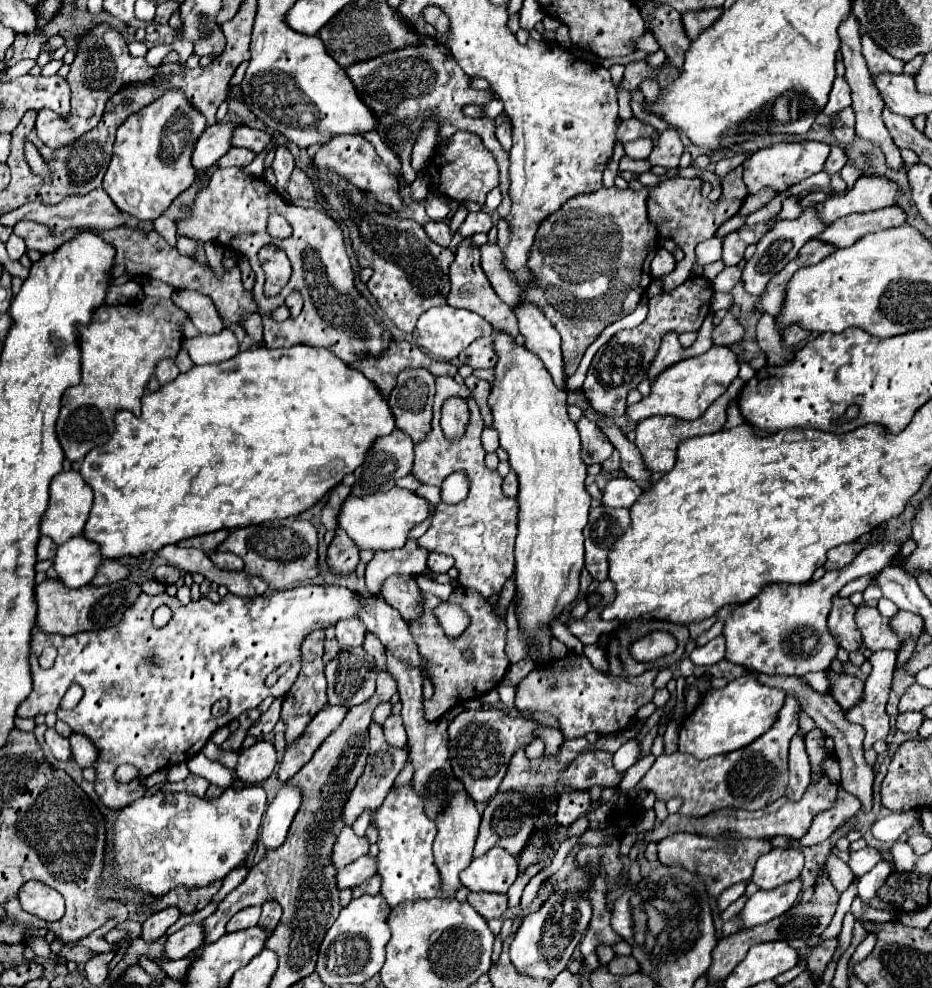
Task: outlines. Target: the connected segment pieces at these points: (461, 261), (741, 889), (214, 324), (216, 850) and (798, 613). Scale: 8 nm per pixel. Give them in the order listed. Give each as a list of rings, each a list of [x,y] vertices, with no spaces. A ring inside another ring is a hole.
[[[472,236],[464,238],[458,248],[456,248],[456,258],[450,266],[450,296],[448,296],[448,304],[454,308],[466,308],[470,312],[478,312],[478,316],[482,316],[484,320],[488,320],[494,328],[494,332],[506,332],[512,336],[518,336],[518,320],[512,312],[512,308],[508,304],[504,304],[496,292],[492,292],[492,286],[484,274],[484,270],[480,268],[480,248],[474,246]]]
[[[747,882],[735,884],[722,892],[722,896],[718,896],[718,910],[726,910],[730,904],[735,902],[745,893]]]
[[[176,290],[172,294],[172,300],[178,308],[182,308],[190,320],[194,322],[194,326],[198,328],[198,332],[202,334],[216,334],[224,328],[214,302],[194,290]]]
[[[262,786],[226,788],[218,798],[194,796],[188,792],[154,792],[142,796],[122,808],[114,820],[114,882],[118,888],[130,888],[142,896],[160,898],[172,888],[202,888],[216,880],[224,880],[238,868],[258,840],[262,814],[266,812],[266,792]]]
[[[884,542],[884,544],[870,544],[868,548],[864,548],[858,558],[854,560],[854,564],[844,566],[844,572],[826,572],[820,580],[810,580],[808,584],[782,584],[782,582],[772,582],[766,584],[762,588],[762,592],[758,596],[754,596],[750,602],[736,606],[728,618],[724,620],[724,640],[726,640],[726,660],[738,666],[744,666],[752,672],[760,672],[760,674],[780,674],[780,676],[804,676],[806,672],[818,672],[818,670],[828,670],[832,660],[836,658],[836,652],[840,648],[838,640],[834,640],[834,636],[830,636],[828,630],[828,612],[832,608],[832,598],[838,594],[838,590],[848,584],[850,580],[856,580],[860,576],[872,574],[876,570],[882,570],[884,566],[888,566],[892,562],[892,558],[896,558],[900,552],[898,544],[892,542]]]

